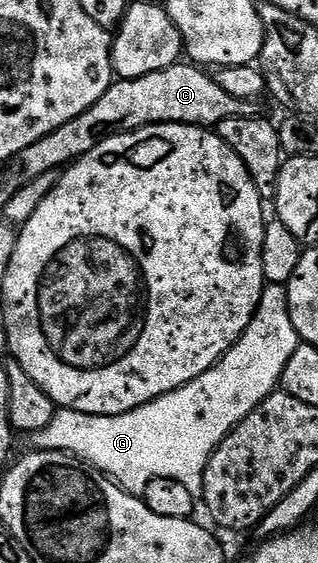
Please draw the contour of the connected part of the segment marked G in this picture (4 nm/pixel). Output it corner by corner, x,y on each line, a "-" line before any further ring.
267,283
255,311
255,318
251,320
243,336
225,352
223,358
218,359
205,373
201,373
201,377
124,415
90,415
56,410
53,421
49,421
47,428
38,433
38,446
44,451
66,451
76,459
90,463
131,495
142,496
149,481
157,477
169,477
181,481
185,489
189,489
189,493
202,496
203,474
211,455
242,419
249,417
249,413
253,413
253,409
257,409
257,405
261,405
265,397
277,390
285,373
285,364
289,362
289,357
293,357
293,349
297,349
300,342
299,334
293,329
293,321
289,317
286,286

